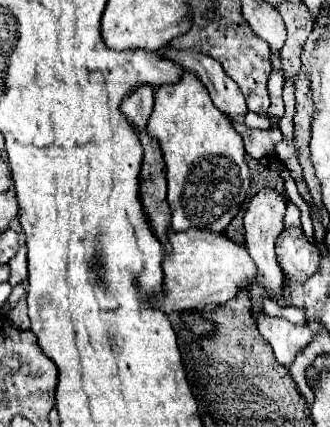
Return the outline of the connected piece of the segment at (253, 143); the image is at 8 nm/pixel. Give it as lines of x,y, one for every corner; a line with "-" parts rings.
230,119
230,121
232,121
232,127
242,135
246,153
252,155
254,159
260,159
264,155
272,155
274,145
280,139
284,139
280,129
250,129
240,119

